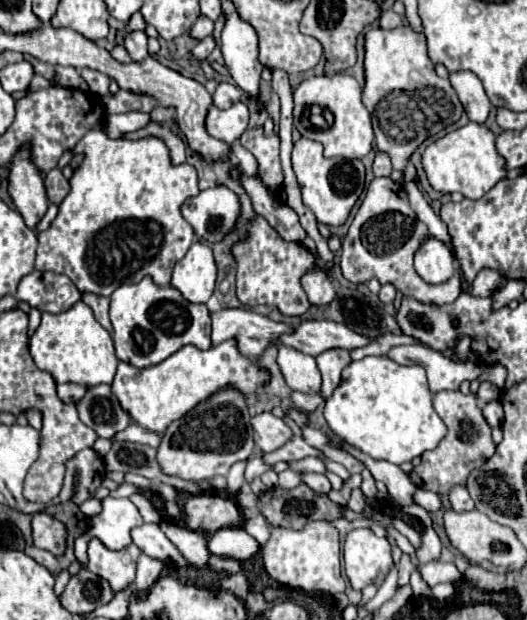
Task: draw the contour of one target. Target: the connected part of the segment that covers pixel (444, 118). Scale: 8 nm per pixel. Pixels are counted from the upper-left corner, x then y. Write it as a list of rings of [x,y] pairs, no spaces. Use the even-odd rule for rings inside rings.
[[[401,25],[397,29],[373,29],[365,35],[365,89],[363,89],[363,105],[371,113],[373,119],[373,131],[377,149],[385,151],[393,161],[393,181],[401,183],[403,169],[409,161],[409,155],[415,151],[417,145],[421,145],[427,137],[439,133],[447,125],[453,125],[463,115],[463,107],[457,99],[457,93],[453,91],[449,79],[441,79],[435,73],[433,61],[427,57],[425,37],[417,35],[409,25]]]

